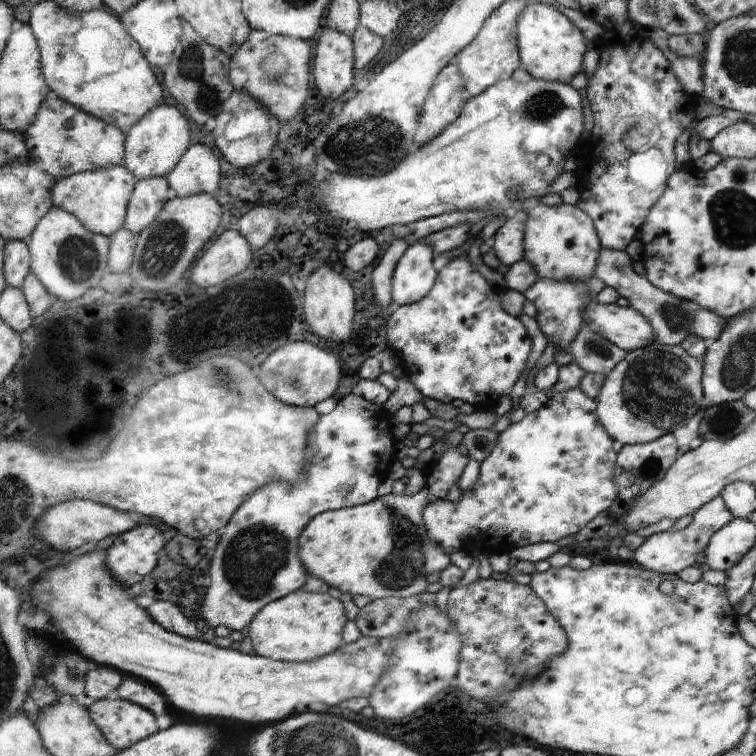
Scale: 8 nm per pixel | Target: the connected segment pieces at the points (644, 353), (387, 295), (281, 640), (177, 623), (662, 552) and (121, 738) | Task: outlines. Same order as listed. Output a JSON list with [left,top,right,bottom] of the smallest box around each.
[[597,344,703,446],[371,236,411,308],[245,592,349,662],[147,602,199,638],[633,496,733,576],[89,700,161,752]]

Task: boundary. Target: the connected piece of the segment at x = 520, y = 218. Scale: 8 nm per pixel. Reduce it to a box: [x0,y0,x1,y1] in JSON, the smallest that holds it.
[491,210,527,266]

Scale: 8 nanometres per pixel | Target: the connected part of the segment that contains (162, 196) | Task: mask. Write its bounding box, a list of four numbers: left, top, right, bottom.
[125,178,175,234]

